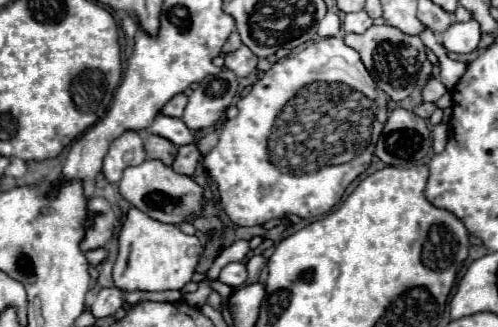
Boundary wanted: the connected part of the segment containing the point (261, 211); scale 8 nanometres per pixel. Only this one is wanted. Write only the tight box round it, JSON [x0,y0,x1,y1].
[201,37,389,225]

